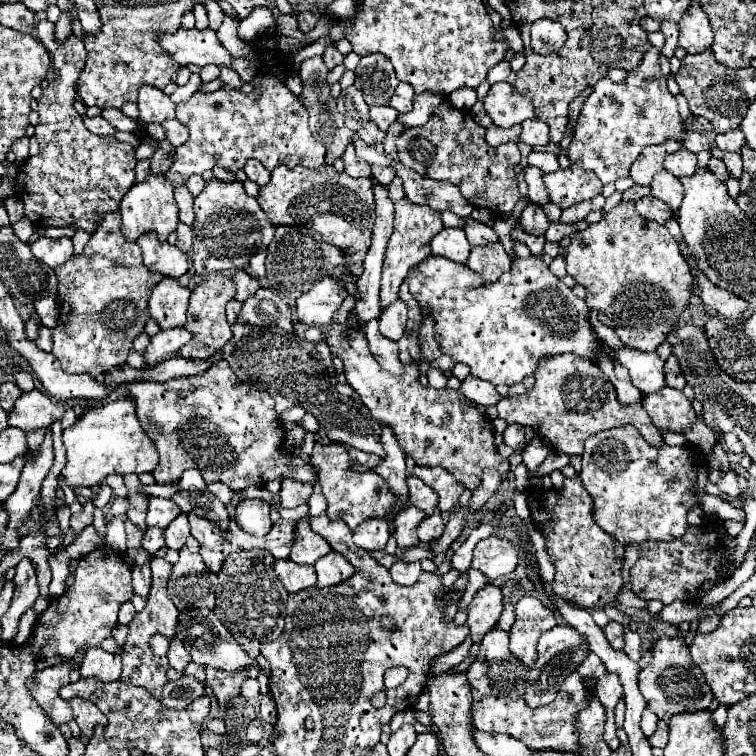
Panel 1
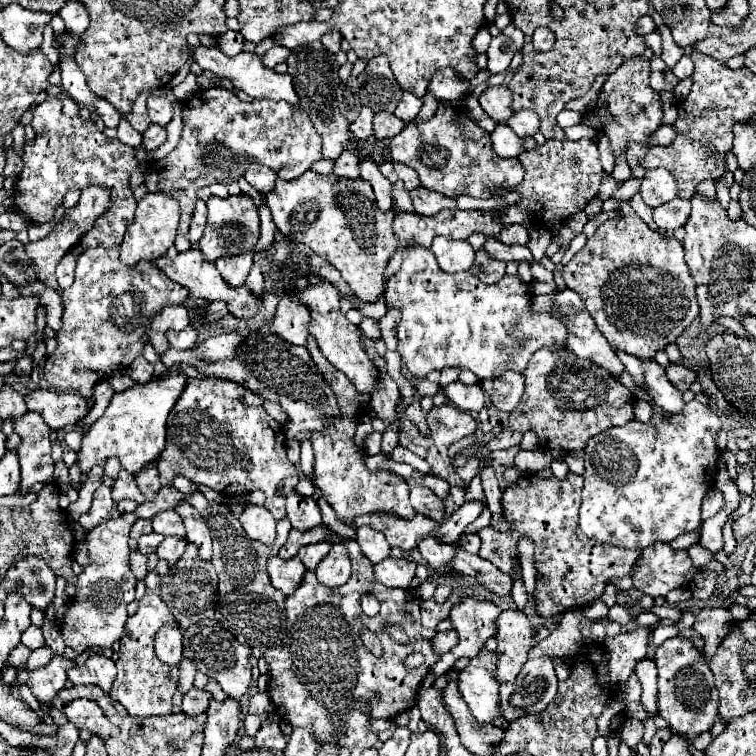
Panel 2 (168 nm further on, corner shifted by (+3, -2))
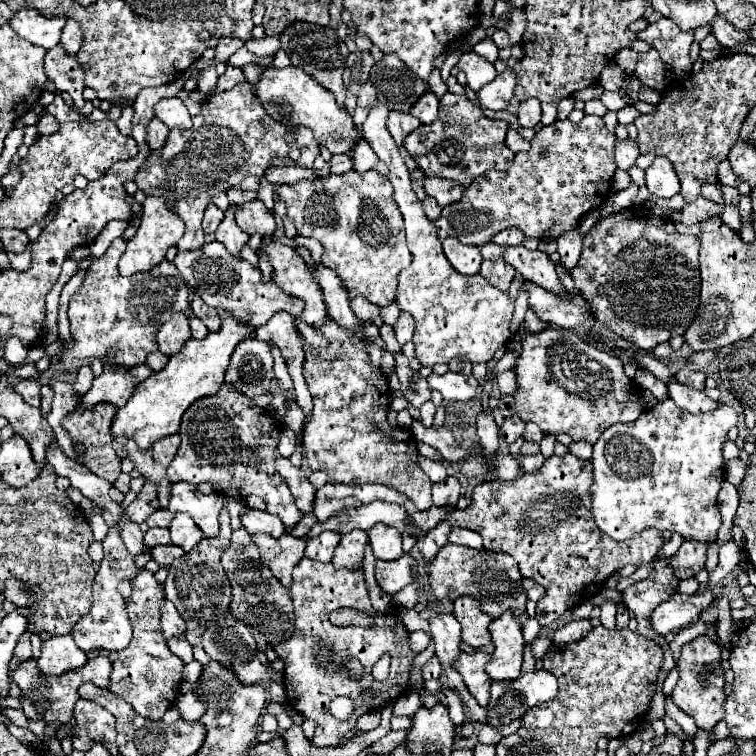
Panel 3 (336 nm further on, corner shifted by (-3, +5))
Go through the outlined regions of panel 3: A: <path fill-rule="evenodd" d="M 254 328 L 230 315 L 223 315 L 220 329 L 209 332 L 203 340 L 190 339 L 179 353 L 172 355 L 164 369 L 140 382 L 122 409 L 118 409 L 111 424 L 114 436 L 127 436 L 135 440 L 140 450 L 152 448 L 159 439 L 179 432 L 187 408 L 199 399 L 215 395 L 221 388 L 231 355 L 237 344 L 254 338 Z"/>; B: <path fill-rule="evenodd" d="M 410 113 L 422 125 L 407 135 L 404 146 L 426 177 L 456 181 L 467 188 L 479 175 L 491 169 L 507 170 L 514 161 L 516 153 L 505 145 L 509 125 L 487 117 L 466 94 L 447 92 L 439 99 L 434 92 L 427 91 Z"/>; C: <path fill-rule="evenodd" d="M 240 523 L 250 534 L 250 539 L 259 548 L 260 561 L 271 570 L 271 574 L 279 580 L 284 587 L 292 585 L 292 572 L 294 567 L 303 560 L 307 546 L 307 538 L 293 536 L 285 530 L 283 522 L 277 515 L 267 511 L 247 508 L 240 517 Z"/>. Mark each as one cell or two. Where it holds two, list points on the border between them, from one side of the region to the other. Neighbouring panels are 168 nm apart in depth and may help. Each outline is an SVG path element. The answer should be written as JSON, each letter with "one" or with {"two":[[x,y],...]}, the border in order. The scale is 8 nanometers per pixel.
{"A":"one","B":{"two":[[440,99],[436,119],[430,123],[422,124]]},"C":{"two":[[287,531],[276,537],[267,533],[250,534]]}}

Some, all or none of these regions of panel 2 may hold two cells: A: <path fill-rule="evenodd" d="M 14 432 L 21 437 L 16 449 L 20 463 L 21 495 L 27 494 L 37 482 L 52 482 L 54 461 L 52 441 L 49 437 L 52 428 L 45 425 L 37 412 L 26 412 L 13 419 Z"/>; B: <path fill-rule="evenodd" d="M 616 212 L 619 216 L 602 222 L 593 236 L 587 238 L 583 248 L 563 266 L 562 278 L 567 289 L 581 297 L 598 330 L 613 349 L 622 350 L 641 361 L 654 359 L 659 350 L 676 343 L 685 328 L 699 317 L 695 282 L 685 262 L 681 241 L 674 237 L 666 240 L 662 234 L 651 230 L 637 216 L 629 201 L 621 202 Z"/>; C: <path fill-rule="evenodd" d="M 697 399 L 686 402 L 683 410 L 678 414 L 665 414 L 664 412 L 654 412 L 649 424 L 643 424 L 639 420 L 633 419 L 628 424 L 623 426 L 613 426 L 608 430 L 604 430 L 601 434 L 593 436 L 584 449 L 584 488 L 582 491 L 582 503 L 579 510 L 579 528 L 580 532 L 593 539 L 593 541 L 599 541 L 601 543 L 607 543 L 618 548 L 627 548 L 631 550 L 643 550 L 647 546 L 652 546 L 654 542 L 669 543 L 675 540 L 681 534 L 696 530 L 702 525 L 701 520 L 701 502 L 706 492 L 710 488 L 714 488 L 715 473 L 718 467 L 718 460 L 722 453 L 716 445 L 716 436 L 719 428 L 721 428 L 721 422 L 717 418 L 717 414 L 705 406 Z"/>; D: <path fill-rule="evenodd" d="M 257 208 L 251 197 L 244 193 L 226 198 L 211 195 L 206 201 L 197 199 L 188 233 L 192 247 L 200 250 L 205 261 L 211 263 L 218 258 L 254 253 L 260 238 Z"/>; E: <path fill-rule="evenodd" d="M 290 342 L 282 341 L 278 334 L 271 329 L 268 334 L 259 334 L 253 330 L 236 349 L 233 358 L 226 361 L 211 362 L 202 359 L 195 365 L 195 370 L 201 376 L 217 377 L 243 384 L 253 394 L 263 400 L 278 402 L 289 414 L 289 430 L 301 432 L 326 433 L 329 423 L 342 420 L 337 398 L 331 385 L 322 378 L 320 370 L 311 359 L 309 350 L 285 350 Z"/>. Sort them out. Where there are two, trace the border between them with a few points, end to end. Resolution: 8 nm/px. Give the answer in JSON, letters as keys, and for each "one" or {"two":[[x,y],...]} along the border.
{"A":"one","B":"one","C":"one","D":{"two":[[206,201],[205,224],[197,243],[198,248]]},"E":"one"}

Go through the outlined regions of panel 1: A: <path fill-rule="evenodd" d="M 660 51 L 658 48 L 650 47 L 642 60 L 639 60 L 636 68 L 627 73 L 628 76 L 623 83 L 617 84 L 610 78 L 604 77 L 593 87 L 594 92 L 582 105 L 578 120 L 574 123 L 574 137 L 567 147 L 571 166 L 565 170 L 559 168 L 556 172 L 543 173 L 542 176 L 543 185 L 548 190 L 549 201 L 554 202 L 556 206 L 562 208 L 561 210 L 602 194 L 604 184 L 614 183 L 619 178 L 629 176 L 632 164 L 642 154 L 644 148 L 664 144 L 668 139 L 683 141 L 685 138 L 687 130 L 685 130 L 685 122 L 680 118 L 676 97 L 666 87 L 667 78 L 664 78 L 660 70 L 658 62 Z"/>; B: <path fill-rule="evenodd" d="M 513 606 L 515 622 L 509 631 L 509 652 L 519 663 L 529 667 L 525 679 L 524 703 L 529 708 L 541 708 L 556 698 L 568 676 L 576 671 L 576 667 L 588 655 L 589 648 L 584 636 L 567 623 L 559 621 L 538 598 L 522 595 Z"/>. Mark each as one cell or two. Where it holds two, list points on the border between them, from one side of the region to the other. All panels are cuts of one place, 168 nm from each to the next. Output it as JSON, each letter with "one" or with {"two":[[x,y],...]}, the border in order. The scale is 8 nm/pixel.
{"A":{"two":[[572,163],[579,163],[584,168],[591,169],[603,184]]},"B":{"two":[[558,620],[553,627],[548,629],[537,640],[535,660],[529,667]]}}

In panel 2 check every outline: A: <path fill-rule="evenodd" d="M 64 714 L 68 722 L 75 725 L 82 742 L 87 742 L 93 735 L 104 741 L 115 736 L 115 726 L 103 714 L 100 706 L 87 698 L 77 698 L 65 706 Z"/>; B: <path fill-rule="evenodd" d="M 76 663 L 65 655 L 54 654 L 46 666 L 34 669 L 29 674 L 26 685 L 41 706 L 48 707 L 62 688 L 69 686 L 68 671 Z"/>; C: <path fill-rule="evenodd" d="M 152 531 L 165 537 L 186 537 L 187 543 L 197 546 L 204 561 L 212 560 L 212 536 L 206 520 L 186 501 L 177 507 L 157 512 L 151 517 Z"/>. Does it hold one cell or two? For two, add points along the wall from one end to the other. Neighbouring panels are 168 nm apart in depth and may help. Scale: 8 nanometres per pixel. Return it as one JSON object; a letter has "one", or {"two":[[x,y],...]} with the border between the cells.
{"A":"one","B":"one","C":{"two":[[174,508],[174,511],[182,521],[186,536]]}}

